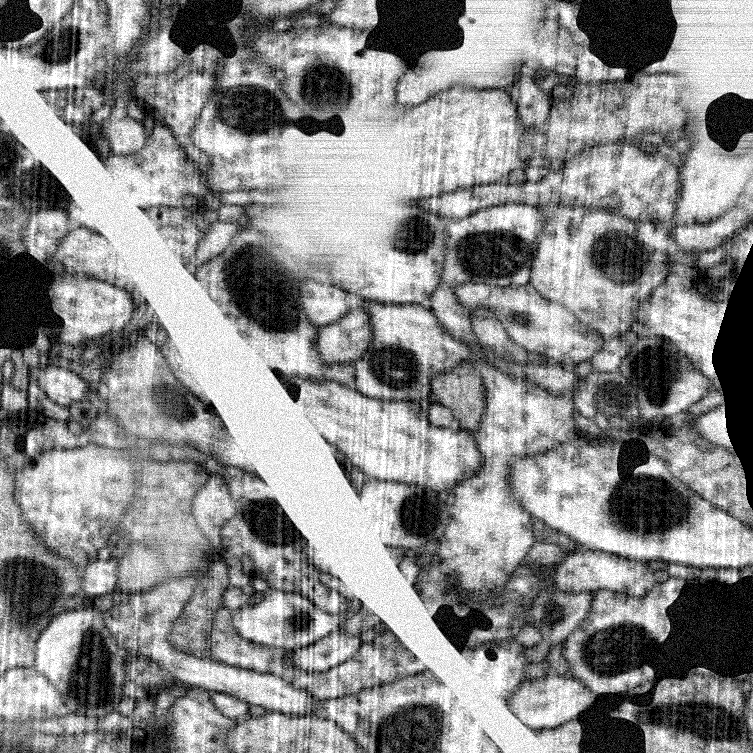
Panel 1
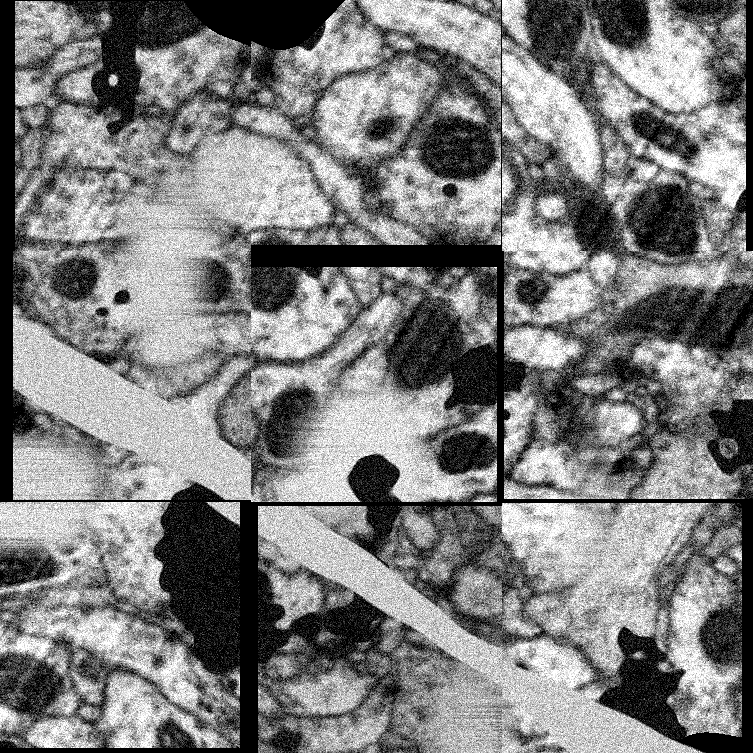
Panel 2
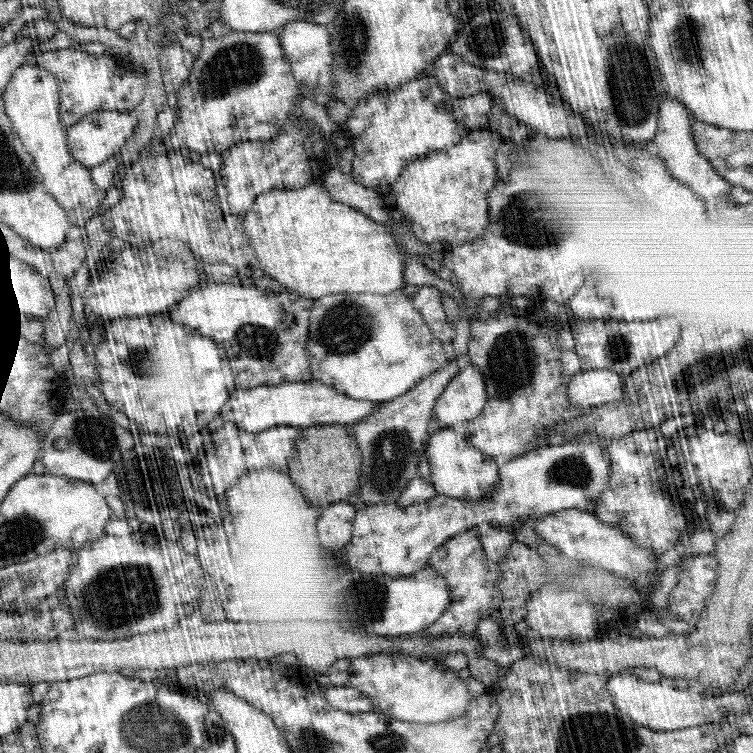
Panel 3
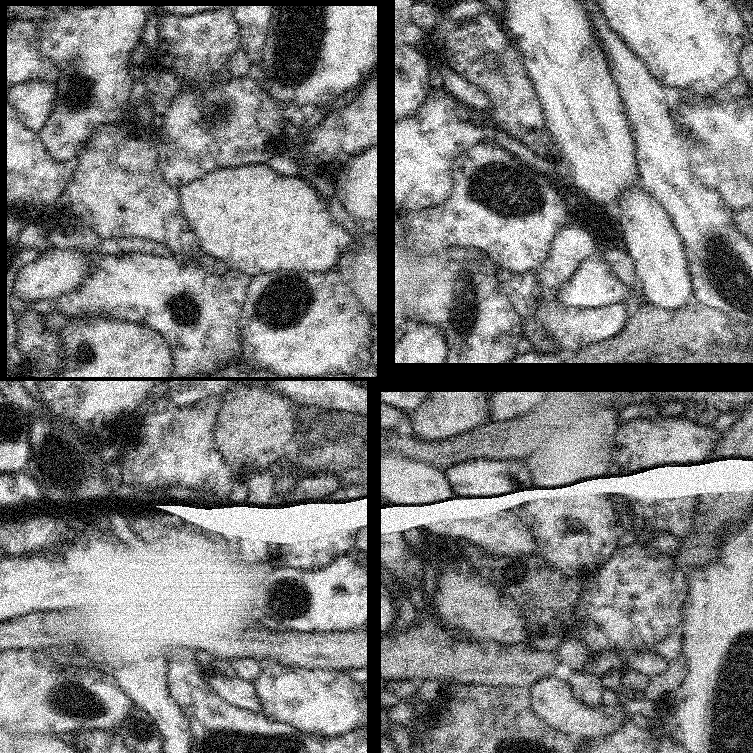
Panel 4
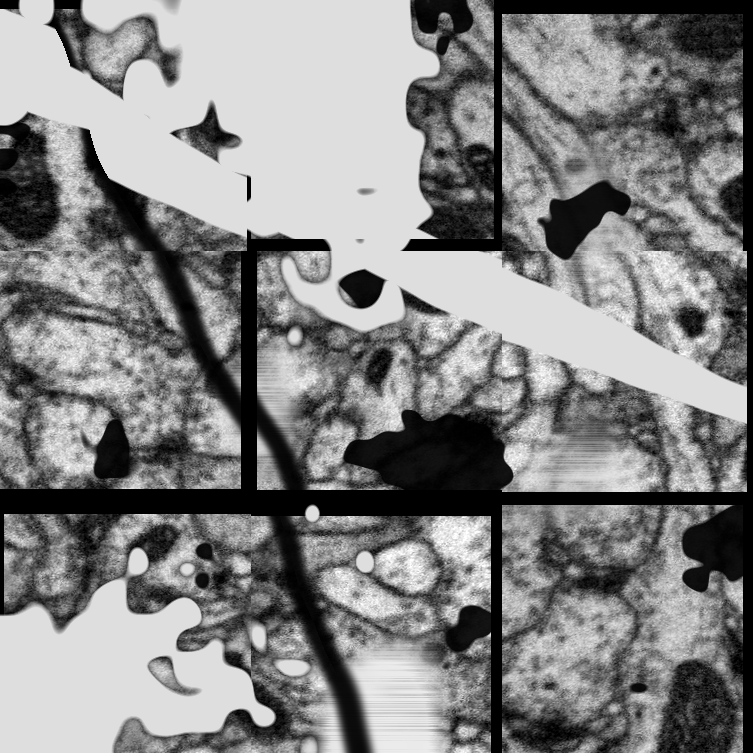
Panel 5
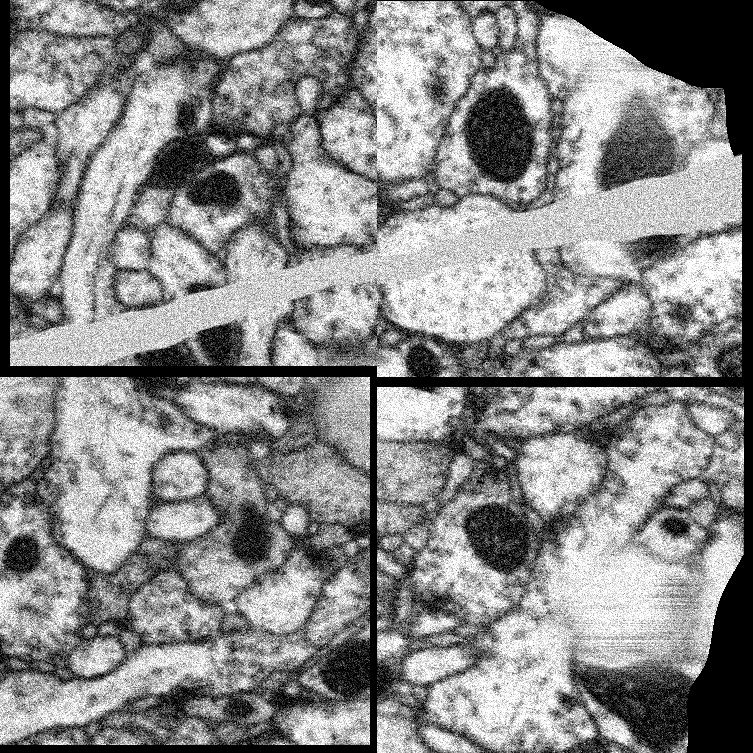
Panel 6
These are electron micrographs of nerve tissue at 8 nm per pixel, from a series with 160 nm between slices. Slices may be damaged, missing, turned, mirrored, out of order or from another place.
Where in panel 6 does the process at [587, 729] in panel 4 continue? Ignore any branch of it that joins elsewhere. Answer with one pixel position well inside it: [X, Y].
[96, 656]

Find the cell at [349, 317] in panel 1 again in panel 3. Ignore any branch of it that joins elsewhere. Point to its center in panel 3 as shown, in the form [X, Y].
[460, 471]

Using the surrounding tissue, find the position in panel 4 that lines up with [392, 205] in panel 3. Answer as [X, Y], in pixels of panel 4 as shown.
[337, 182]

